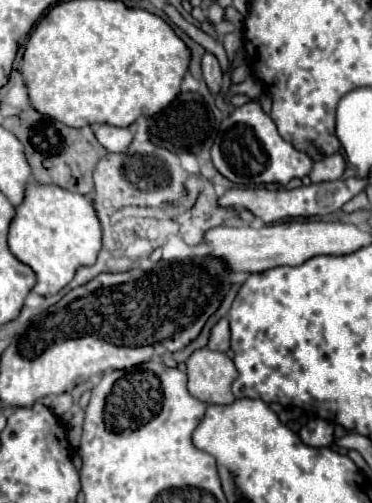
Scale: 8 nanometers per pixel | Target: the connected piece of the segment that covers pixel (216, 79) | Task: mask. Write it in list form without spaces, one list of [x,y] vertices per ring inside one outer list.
[[[205,54],[203,56],[203,78],[205,78],[205,84],[207,84],[211,94],[219,94],[221,92],[223,72],[221,72],[219,62],[217,62],[217,58],[213,54]]]

